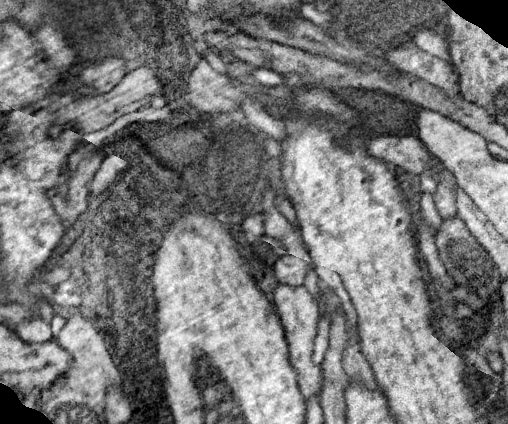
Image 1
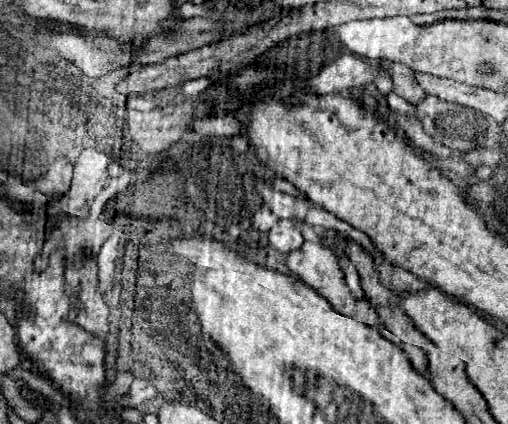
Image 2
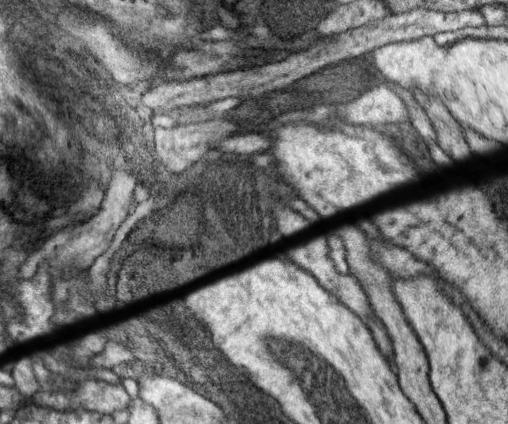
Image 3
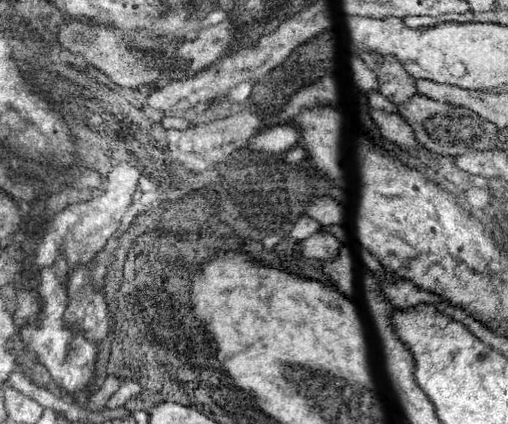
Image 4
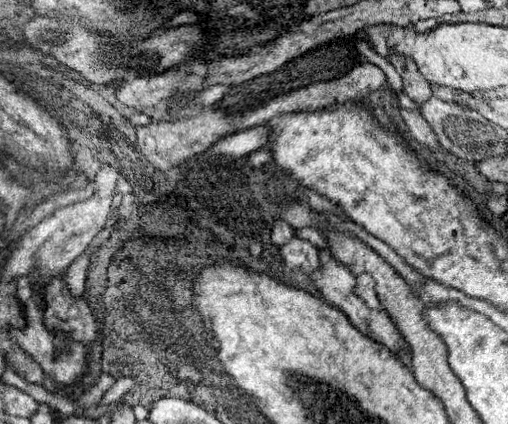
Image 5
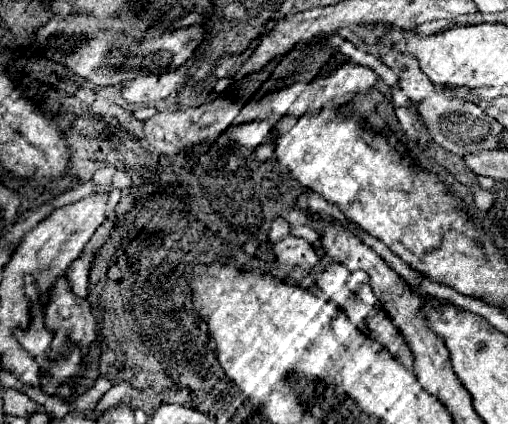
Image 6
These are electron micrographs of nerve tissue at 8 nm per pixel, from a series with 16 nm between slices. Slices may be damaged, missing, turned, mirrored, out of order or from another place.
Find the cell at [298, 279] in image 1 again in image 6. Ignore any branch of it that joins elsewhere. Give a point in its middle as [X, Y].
[292, 252]

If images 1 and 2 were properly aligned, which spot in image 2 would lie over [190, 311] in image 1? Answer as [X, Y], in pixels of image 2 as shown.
[254, 336]

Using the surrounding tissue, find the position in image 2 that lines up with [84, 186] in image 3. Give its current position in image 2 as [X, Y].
[50, 165]

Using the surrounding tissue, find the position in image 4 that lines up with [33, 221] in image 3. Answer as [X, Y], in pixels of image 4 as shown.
[34, 198]

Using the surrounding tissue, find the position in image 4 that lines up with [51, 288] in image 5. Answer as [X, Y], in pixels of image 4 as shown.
[74, 282]

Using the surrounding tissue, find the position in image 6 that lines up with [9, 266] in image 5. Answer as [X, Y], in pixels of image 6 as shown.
[15, 263]

